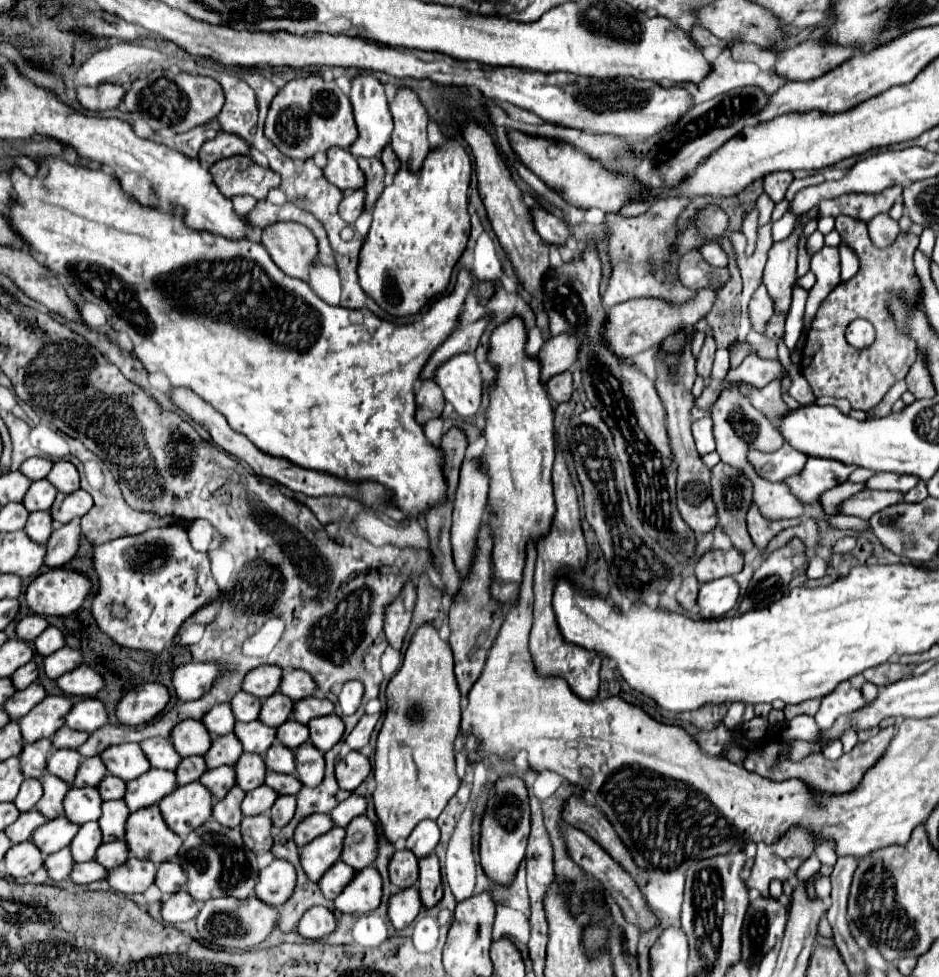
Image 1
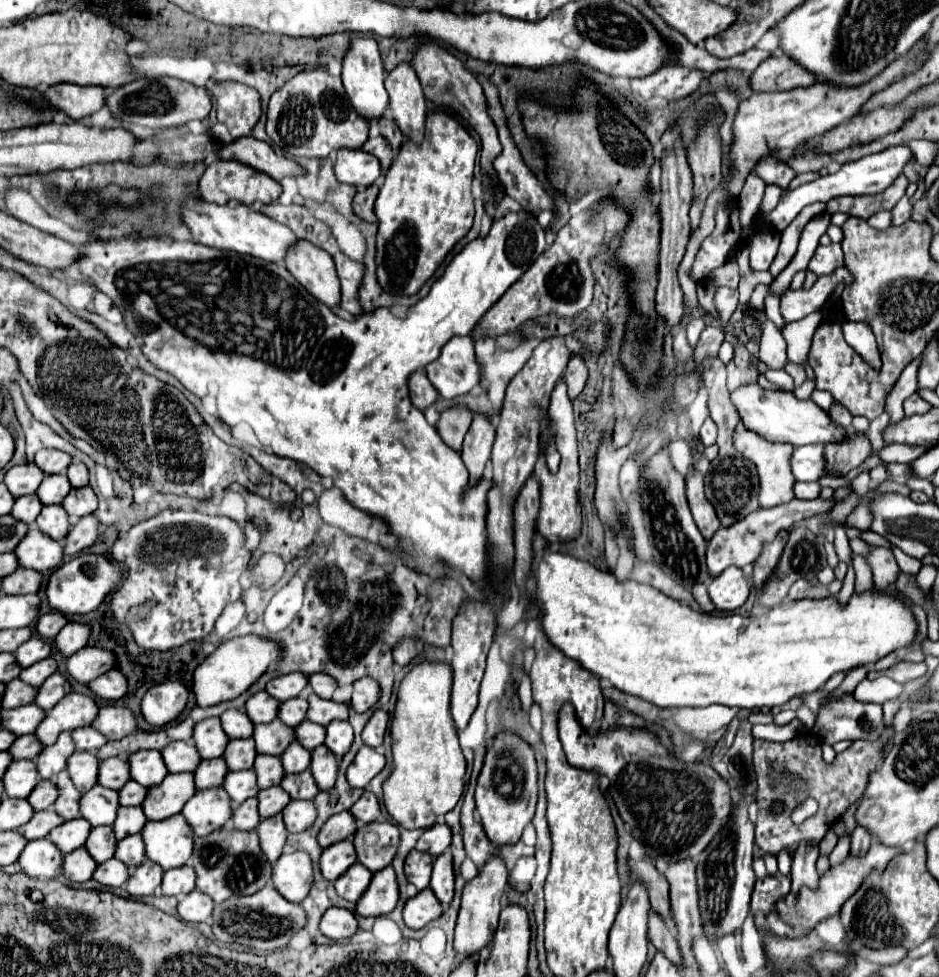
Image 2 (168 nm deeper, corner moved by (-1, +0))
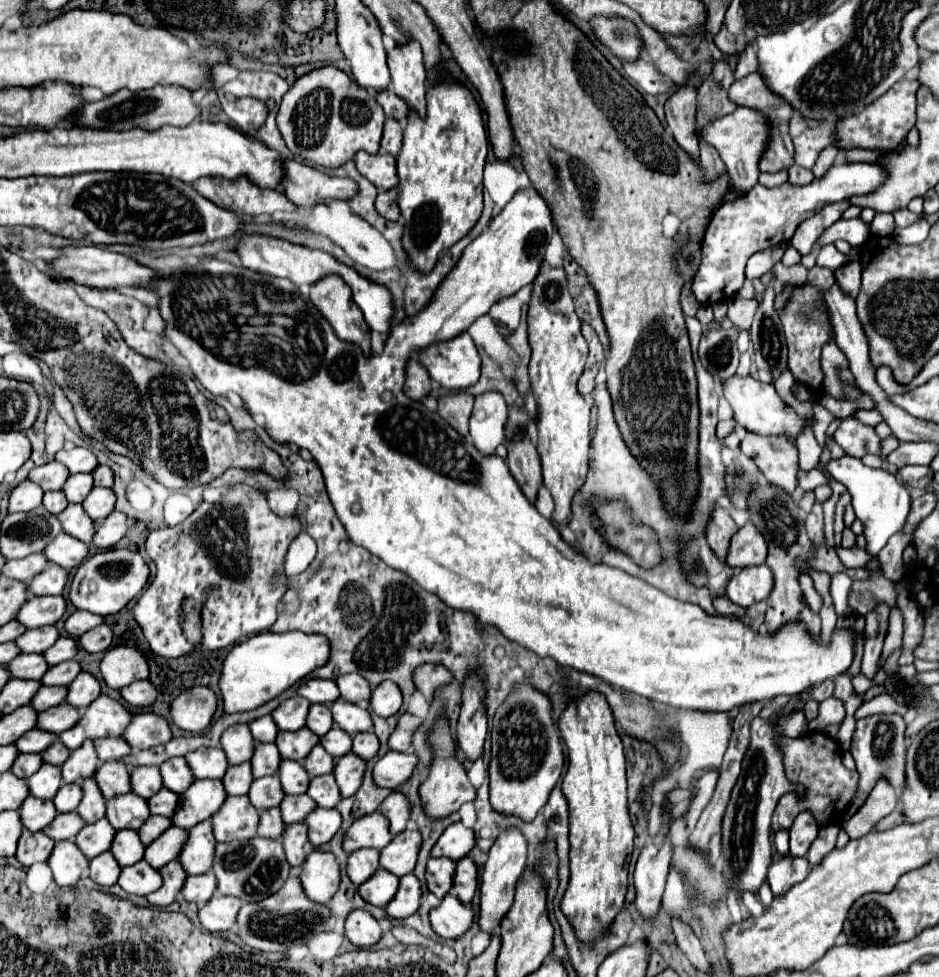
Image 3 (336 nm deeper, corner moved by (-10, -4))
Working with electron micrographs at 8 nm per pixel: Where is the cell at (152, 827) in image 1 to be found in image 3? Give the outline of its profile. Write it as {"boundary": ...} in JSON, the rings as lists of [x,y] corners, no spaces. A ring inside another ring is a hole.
{"boundary":[[[199,821],[193,829],[187,829],[187,841],[177,861],[187,875],[201,875],[211,867],[213,853],[215,837],[211,831],[211,821]]]}

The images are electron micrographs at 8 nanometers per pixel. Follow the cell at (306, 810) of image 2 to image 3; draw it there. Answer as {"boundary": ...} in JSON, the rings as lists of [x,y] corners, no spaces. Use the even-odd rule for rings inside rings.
{"boundary":[[[313,809],[309,817],[303,821],[309,829],[309,843],[311,845],[323,845],[327,843],[337,829],[341,827],[341,815],[337,809]]]}

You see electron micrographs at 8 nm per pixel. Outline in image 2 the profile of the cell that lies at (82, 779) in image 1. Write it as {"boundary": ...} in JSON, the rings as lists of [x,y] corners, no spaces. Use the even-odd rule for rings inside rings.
{"boundary":[[[110,757],[106,761],[102,761],[100,765],[100,775],[98,775],[98,783],[110,789],[122,789],[128,781],[130,781],[130,765],[128,761],[120,759],[120,757]]]}

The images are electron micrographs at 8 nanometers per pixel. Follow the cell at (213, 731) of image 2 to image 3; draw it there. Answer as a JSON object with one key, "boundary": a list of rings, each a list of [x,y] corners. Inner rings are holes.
{"boundary":[[[231,725],[221,735],[221,749],[227,755],[229,765],[239,765],[243,761],[249,761],[253,755],[253,737],[247,725]]]}

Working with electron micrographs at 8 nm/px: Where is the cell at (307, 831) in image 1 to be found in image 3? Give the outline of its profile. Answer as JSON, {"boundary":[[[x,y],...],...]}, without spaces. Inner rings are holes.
{"boundary":[[[375,811],[365,817],[359,817],[343,835],[343,851],[351,853],[361,847],[373,847],[373,849],[383,849],[391,841],[389,833],[389,823],[387,819]]]}

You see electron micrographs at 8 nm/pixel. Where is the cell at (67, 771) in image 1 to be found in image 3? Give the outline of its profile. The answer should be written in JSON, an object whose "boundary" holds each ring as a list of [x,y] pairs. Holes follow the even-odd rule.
{"boundary":[[[121,761],[101,763],[97,767],[97,773],[93,775],[93,779],[97,781],[97,785],[99,785],[99,789],[101,789],[101,793],[103,793],[105,799],[111,799],[113,795],[129,793],[131,791],[129,769]]]}

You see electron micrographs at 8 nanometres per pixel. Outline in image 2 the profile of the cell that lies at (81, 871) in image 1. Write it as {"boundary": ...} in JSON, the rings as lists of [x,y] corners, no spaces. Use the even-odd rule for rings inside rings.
{"boundary":[[[108,859],[100,863],[94,873],[94,879],[106,887],[122,887],[128,881],[128,877],[130,877],[128,867],[118,859]]]}

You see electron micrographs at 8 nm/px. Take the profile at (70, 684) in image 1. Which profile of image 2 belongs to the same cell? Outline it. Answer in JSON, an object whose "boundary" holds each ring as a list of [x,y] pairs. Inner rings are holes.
{"boundary":[[[112,669],[104,677],[98,677],[96,681],[88,683],[88,687],[96,695],[100,695],[104,699],[114,699],[114,701],[122,699],[128,693],[128,681],[126,681],[126,677],[118,669]]]}

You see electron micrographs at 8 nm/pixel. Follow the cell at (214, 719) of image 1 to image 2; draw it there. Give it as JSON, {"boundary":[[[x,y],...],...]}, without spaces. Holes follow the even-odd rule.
{"boundary":[[[228,709],[222,717],[220,717],[224,731],[228,731],[230,739],[238,739],[238,737],[252,737],[254,733],[254,725],[250,721],[250,717],[244,711],[238,709]]]}

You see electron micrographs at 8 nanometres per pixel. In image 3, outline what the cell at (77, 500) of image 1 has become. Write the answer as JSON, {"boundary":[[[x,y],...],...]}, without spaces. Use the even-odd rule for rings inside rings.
{"boundary":[[[93,487],[91,493],[83,501],[85,513],[95,523],[105,519],[113,511],[113,507],[115,507],[115,493],[111,489],[105,489],[105,487]]]}

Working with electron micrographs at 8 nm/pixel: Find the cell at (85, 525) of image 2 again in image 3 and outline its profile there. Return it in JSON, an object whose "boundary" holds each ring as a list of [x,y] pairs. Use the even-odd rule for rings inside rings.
{"boundary":[[[113,511],[97,527],[97,531],[93,535],[93,545],[99,547],[99,549],[111,549],[111,547],[115,547],[121,541],[121,537],[125,535],[125,531],[127,531],[127,519],[125,519],[125,515]]]}

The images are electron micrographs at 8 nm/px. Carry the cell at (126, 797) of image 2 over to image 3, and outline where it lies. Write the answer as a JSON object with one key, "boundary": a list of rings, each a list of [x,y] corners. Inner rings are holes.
{"boundary":[[[161,789],[157,791],[153,797],[149,797],[149,811],[151,815],[163,815],[163,817],[171,817],[177,805],[177,795],[171,793],[169,789]]]}

